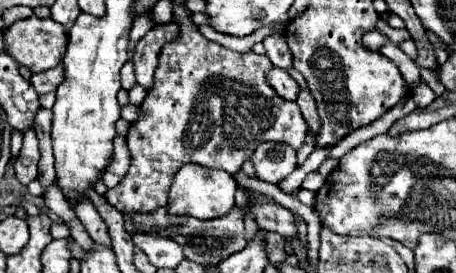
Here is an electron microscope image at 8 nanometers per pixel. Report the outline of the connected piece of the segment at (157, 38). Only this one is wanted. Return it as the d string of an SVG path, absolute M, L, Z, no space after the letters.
M156 24L144 38L136 42L134 48L134 68L136 68L136 82L142 84L146 90L152 88L154 70L158 66L158 54L164 42L170 42L178 36L178 26L170 24Z

